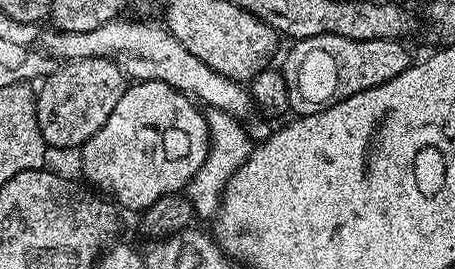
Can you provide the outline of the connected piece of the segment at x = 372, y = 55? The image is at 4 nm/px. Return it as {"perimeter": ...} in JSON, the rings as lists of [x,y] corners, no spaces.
{"perimeter":[[[313,35],[298,38],[292,45],[295,46],[288,51],[281,72],[285,87],[289,87],[290,112],[301,117],[325,111],[333,103],[349,99],[349,95],[369,91],[369,87],[389,83],[413,64],[402,40],[358,41],[341,35]]]}

